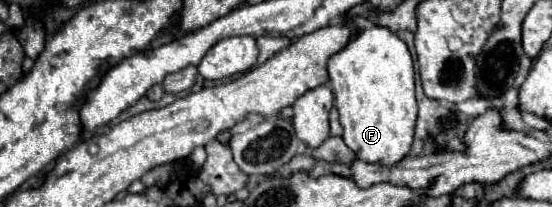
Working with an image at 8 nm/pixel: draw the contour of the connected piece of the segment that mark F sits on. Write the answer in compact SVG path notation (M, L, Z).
M388 28L360 30L344 50L328 60L330 88L340 112L344 142L362 162L394 166L412 148L418 104L414 98L414 64L408 46Z

